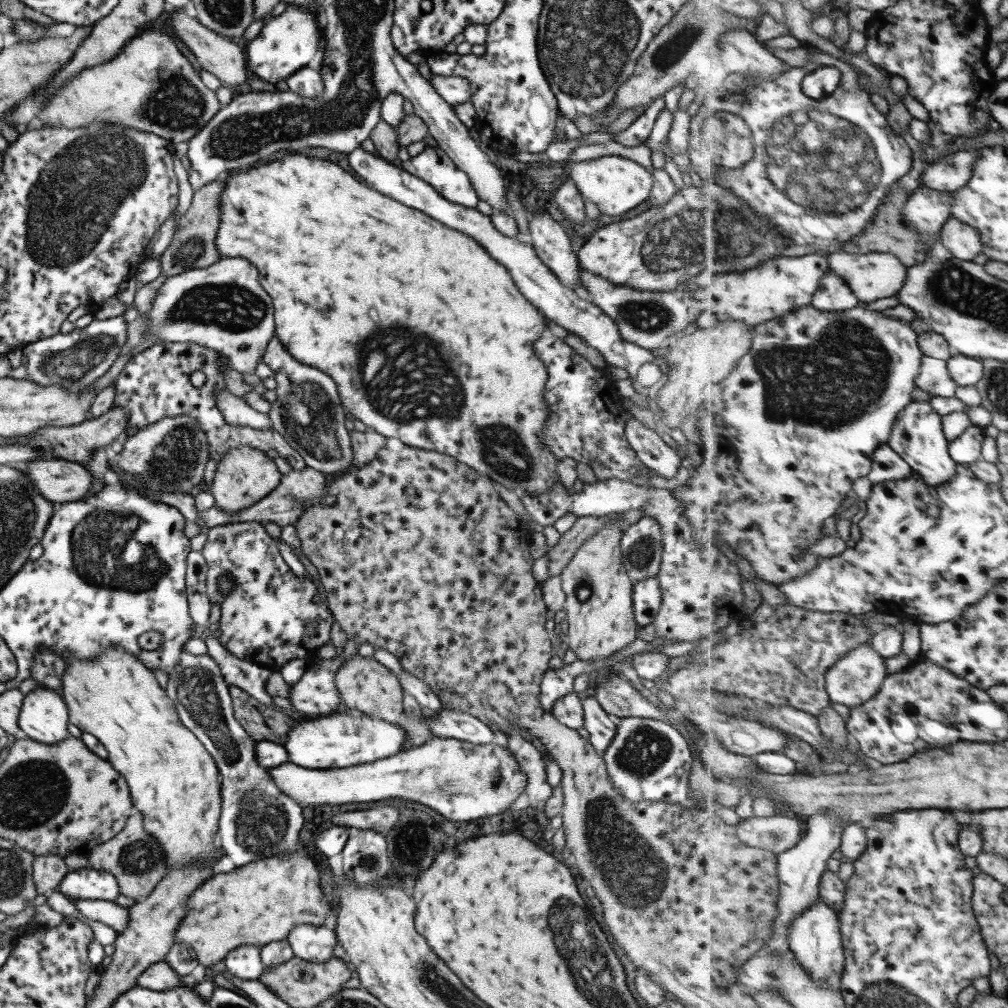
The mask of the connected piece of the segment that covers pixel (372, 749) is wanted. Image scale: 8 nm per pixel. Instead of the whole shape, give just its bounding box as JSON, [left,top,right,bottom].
[283,710,407,770]

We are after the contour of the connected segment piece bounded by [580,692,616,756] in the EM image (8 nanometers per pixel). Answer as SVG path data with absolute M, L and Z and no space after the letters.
M590 692L582 695L580 702L583 711L582 730L588 732L589 744L601 756L613 739L616 725L610 719L611 716L601 708L595 697L590 695Z

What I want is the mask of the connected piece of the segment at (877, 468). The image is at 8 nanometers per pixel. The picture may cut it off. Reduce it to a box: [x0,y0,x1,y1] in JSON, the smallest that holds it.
[868,443,913,483]

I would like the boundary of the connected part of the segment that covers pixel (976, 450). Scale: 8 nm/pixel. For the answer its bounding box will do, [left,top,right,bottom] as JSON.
[949,425,984,465]

